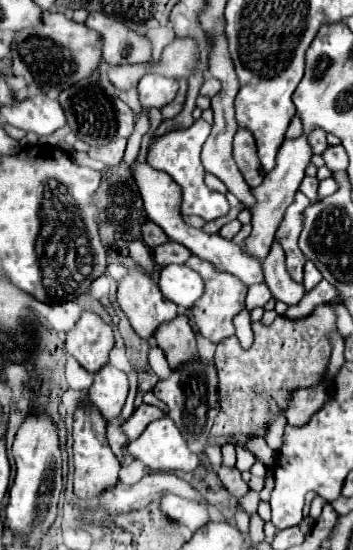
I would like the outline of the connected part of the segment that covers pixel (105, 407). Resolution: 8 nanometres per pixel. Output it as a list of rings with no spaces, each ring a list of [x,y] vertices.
[[[105,364],[89,388],[89,400],[99,408],[103,418],[109,422],[119,416],[129,392],[127,374],[111,364]]]

